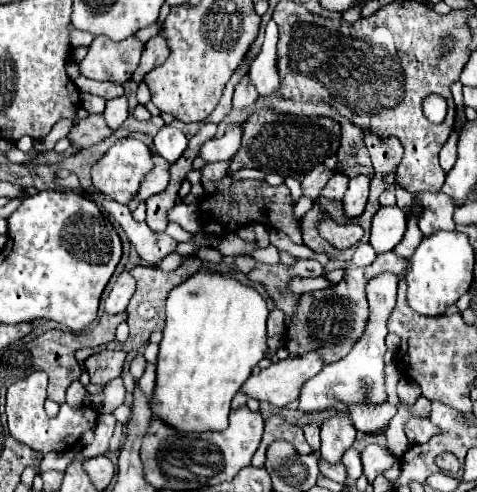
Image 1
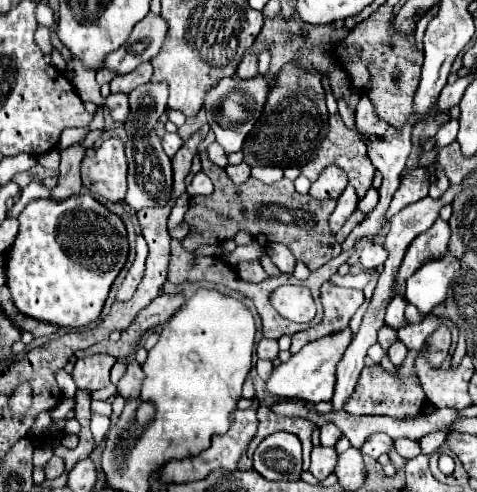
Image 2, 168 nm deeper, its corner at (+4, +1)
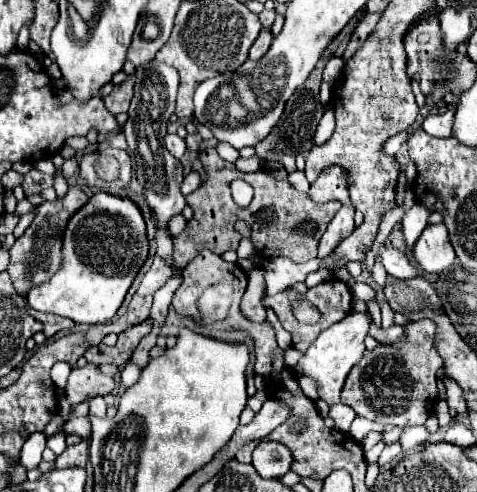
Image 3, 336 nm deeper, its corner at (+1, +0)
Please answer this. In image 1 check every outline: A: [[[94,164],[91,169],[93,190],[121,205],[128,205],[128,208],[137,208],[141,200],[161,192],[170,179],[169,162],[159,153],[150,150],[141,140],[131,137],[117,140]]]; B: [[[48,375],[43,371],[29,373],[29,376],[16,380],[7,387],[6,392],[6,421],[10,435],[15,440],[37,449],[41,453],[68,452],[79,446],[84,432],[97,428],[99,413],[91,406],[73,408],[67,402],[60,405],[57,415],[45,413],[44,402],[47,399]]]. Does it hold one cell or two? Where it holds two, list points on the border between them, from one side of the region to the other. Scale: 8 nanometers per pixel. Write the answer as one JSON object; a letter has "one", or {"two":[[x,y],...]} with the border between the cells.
{"A":{"two":[[153,152],[151,154],[152,169],[140,184],[139,190],[132,200],[127,204]]},"B":"one"}

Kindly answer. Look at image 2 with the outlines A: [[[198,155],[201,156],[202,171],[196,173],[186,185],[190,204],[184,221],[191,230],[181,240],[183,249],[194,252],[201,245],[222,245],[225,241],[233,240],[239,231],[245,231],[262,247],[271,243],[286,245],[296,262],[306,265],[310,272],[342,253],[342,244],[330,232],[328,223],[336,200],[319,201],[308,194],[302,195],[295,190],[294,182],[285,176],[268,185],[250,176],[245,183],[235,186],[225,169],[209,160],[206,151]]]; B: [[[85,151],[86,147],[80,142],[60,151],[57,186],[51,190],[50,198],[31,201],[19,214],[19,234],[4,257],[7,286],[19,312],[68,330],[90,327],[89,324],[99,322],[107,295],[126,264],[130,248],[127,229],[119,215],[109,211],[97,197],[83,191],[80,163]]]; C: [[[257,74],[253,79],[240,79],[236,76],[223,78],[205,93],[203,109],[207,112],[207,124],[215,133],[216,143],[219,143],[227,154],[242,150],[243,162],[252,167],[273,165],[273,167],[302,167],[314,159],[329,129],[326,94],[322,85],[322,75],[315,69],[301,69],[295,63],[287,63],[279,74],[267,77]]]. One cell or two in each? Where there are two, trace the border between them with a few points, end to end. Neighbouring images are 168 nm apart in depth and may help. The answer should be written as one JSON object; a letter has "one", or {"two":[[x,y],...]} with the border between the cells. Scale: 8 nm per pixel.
{"A":{"two":[[201,172],[210,180],[213,189],[208,195],[194,195],[190,197]]},"B":{"two":[[83,191],[72,194],[62,200],[50,198]]},"C":{"two":[[276,76],[268,92],[262,112],[244,138],[242,149]]}}

